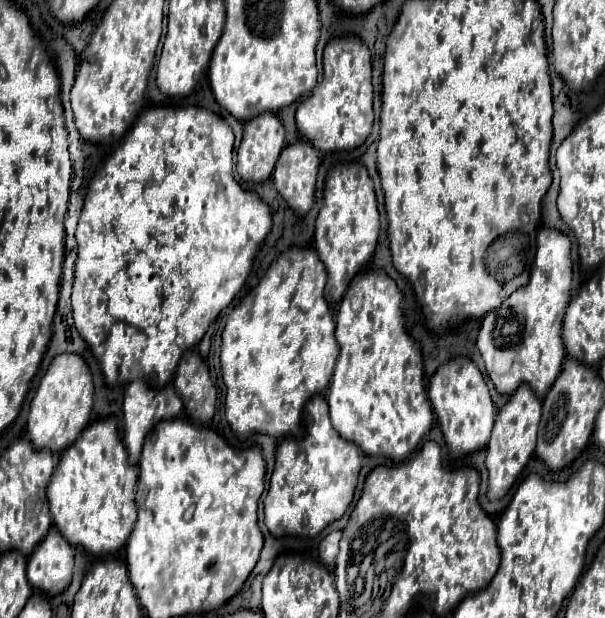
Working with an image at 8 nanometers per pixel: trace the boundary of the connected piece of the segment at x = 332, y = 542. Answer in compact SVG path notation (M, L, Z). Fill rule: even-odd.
M330 531L318 545L318 553L320 553L320 561L326 565L326 567L332 567L334 561L336 561L336 553L338 553L338 541L340 541L340 535L342 531Z

